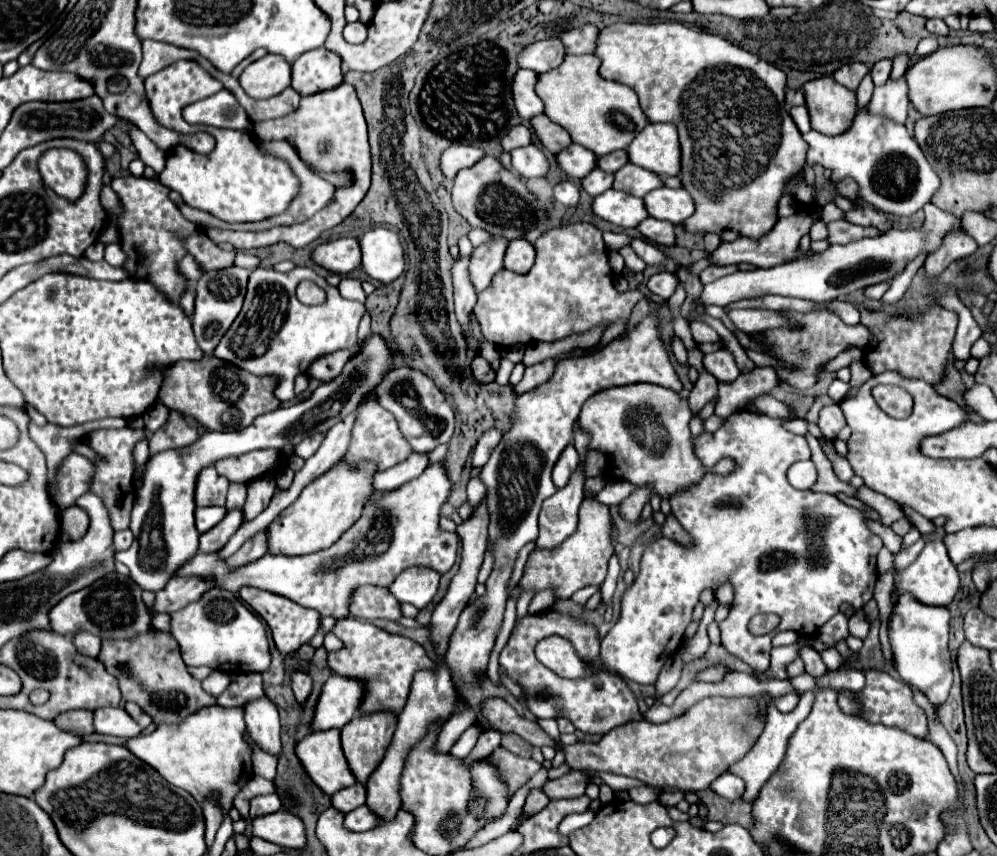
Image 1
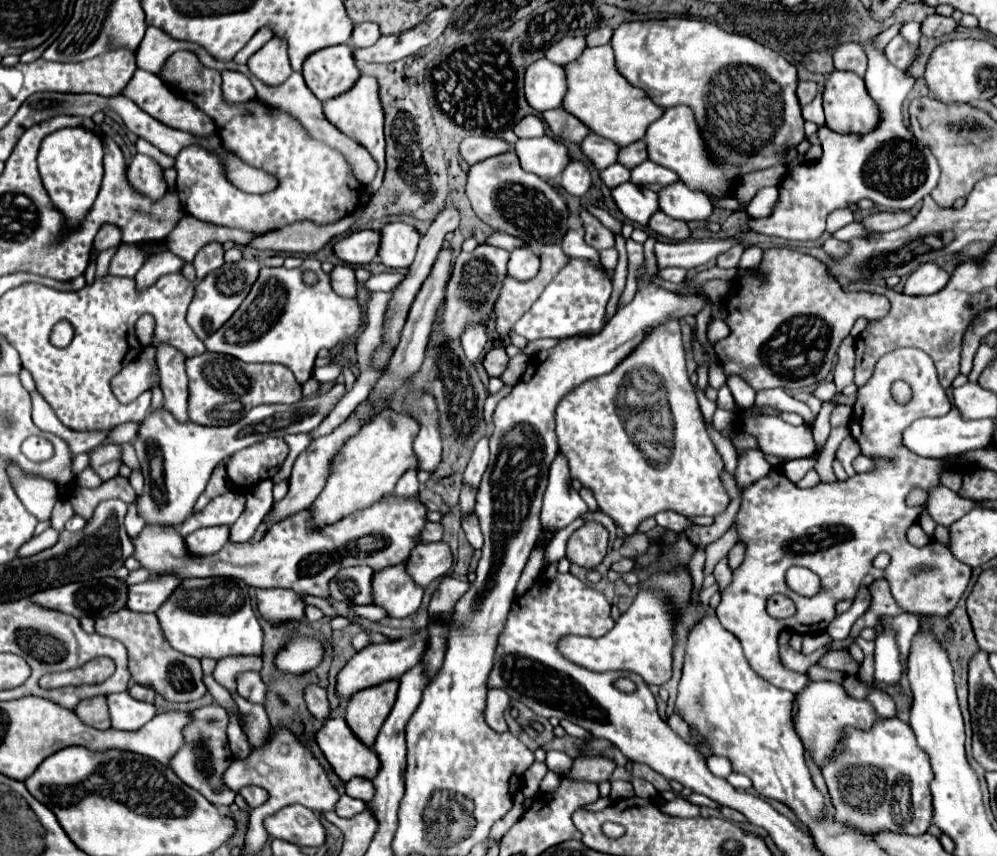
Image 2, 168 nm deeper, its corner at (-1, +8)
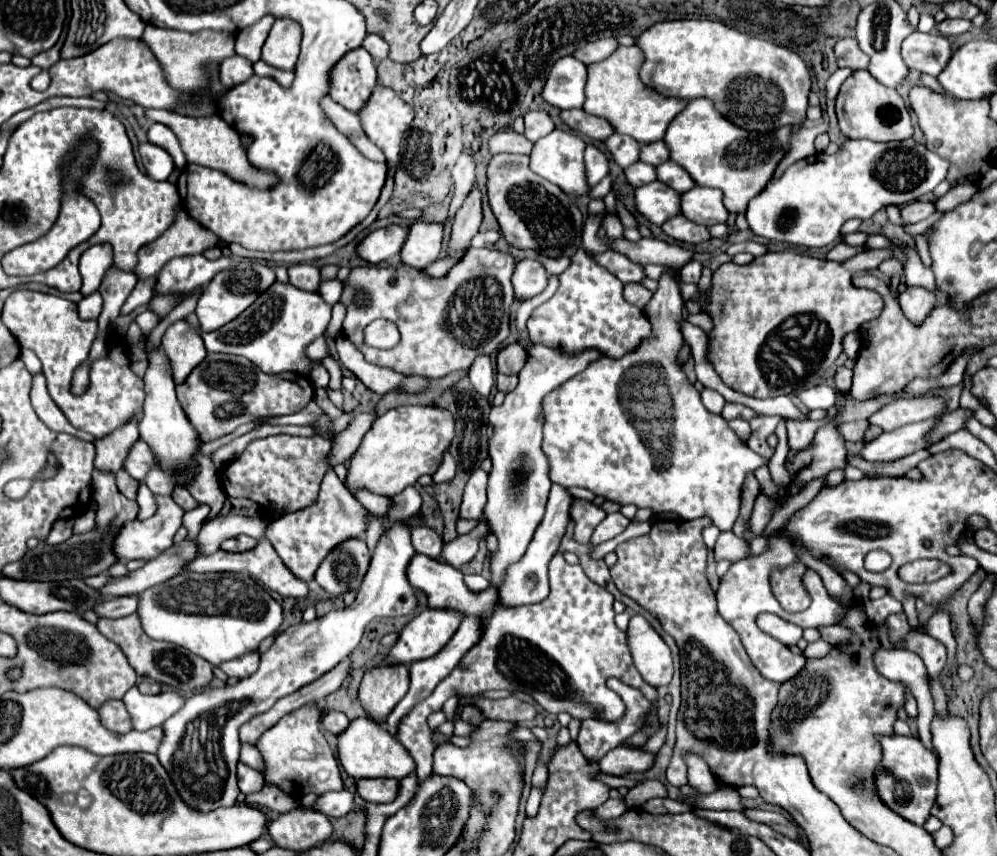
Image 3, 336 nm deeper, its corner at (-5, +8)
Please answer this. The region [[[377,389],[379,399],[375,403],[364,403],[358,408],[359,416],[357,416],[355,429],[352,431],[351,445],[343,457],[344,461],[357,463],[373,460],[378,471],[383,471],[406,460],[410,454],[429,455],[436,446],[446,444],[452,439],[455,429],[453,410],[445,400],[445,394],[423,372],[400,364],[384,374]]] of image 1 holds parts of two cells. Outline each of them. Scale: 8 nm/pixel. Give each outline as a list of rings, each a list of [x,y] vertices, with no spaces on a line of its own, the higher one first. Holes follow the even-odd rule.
[[[400,364],[384,374],[377,389],[377,402],[392,413],[401,436],[408,441],[413,453],[429,455],[436,446],[446,444],[452,439],[455,429],[453,410],[445,400],[445,394],[423,372]]]
[[[377,401],[364,403],[363,406],[359,406],[358,411],[359,416],[357,416],[355,429],[352,431],[351,445],[343,457],[344,461],[357,463],[363,460],[373,460],[378,471],[383,471],[406,460],[410,454],[413,454],[408,441],[401,436],[397,421],[392,413],[382,408]]]

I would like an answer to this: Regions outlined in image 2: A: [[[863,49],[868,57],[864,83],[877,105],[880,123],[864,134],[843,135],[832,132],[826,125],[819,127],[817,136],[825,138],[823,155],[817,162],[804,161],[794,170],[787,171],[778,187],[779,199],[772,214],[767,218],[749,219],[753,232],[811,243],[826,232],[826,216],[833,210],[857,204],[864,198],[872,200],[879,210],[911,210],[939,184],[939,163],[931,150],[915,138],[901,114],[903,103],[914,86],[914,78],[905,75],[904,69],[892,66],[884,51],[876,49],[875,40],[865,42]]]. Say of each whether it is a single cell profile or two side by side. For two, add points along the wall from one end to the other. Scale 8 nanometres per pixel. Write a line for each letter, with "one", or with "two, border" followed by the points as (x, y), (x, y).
A: one

